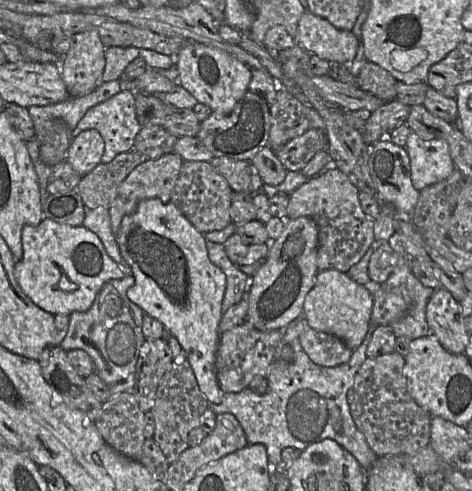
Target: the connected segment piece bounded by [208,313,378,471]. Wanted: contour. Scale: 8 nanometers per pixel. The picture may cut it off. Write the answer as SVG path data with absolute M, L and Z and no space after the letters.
M302 313L283 329L282 344L293 350L290 362L274 359L267 372L268 390L259 395L250 388L238 393L224 393L219 404L209 403L208 409L215 414L231 413L241 424L248 444L261 443L267 449L268 461L273 471L282 466L281 453L286 447L304 450L309 445L332 439L350 452L364 470L369 470L378 456L368 446L351 416L348 391L354 384L355 375L367 358L366 349L373 331L378 327L370 323L369 329L350 360L334 367L323 367L313 363L302 348L297 324L304 318Z

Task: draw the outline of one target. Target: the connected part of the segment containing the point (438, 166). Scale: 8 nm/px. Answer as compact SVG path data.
M411 132L405 149L410 159L412 185L418 191L446 179L456 168L443 139L423 140Z

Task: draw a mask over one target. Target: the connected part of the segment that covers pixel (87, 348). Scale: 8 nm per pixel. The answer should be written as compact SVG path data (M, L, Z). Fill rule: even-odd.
M124 274L122 279L107 281L87 311L70 314L68 331L60 345L65 351L84 350L93 360L94 373L103 380L113 395L133 392L140 348L146 341L142 332L144 312L126 294L134 285L135 279Z

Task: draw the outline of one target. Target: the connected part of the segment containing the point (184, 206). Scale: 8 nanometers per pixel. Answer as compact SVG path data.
M184 161L171 195L171 202L201 233L219 231L232 223L230 206L233 190L210 162Z

